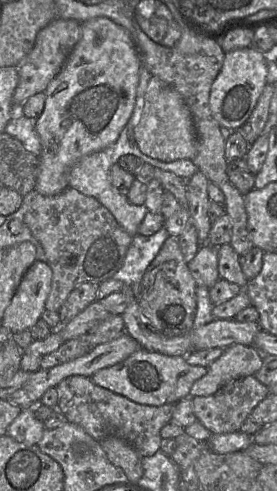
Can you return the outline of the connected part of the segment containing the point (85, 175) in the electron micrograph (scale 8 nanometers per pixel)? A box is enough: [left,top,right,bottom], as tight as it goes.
[69,61,199,236]

